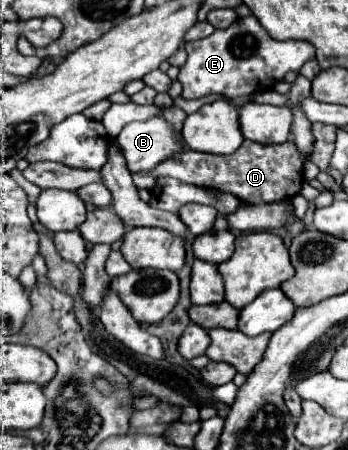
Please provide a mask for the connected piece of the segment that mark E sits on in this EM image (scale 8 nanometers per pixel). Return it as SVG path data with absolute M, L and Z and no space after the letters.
M255 16L239 18L225 30L217 30L209 38L201 38L185 44L187 62L179 70L177 80L183 86L183 100L199 100L209 94L225 94L237 106L243 106L257 90L271 88L287 72L299 72L299 68L315 58L313 44L303 40L275 40L259 24Z

